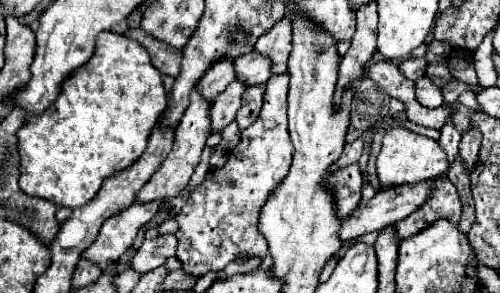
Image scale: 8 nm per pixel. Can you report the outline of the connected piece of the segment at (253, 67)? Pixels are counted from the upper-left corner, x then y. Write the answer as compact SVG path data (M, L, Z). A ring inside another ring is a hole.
M253 50L241 58L235 58L235 74L247 86L267 82L271 76L269 66L271 66L269 58L265 58L263 54L257 54L257 50Z

